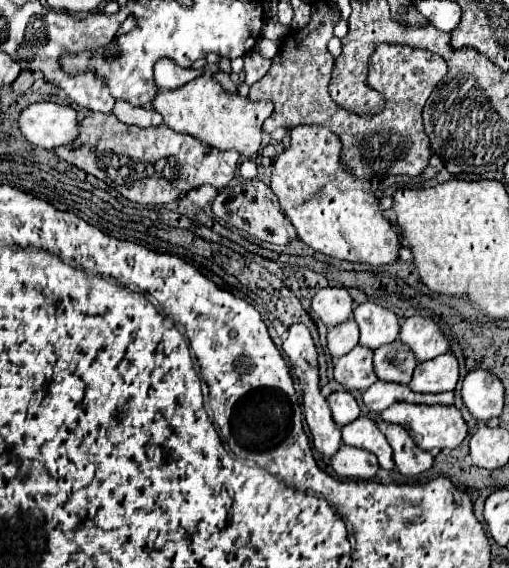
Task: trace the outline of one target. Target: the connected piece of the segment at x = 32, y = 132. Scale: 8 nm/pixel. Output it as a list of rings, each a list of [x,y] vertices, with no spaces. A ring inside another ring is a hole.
[[[51,101],[31,103],[19,113],[19,129],[29,143],[55,149],[77,137],[77,111]]]

